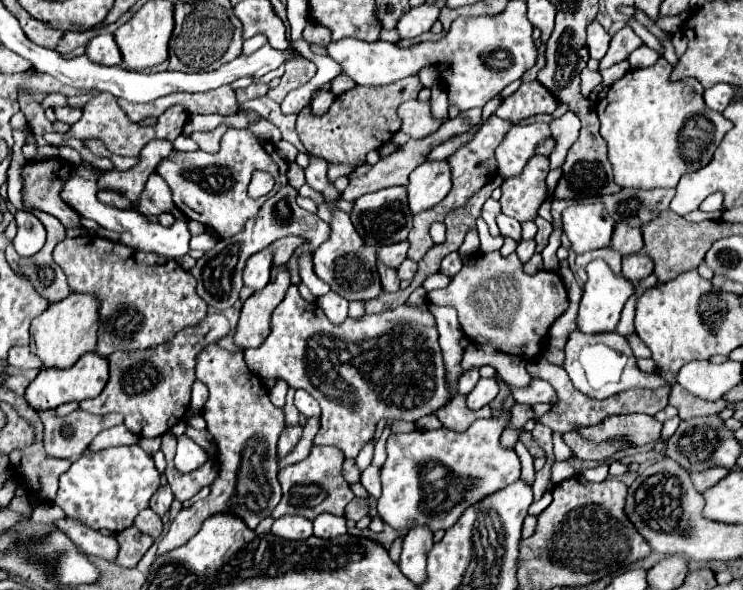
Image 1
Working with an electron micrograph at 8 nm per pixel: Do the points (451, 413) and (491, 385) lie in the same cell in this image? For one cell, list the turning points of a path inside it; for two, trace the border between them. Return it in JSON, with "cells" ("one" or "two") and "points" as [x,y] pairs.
{"cells":"two","points":[[466,396],[467,407],[469,407],[469,409],[472,409],[473,411],[478,411],[479,409],[485,408],[487,405],[489,405]]}

